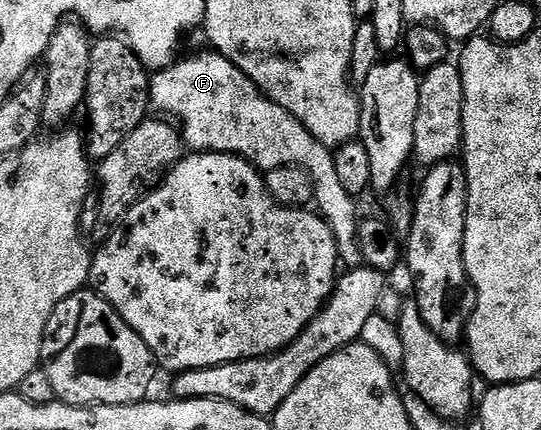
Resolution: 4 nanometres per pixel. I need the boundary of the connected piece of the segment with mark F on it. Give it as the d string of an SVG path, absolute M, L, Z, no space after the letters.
M215 51L207 52L155 70L150 83L151 108L175 122L189 150L234 153L261 171L293 165L311 174L316 186L315 208L334 231L341 262L348 269L361 268L365 264L358 239L362 213L356 210L357 198L346 191L334 168L333 150L314 139L297 117L271 101L230 59Z

